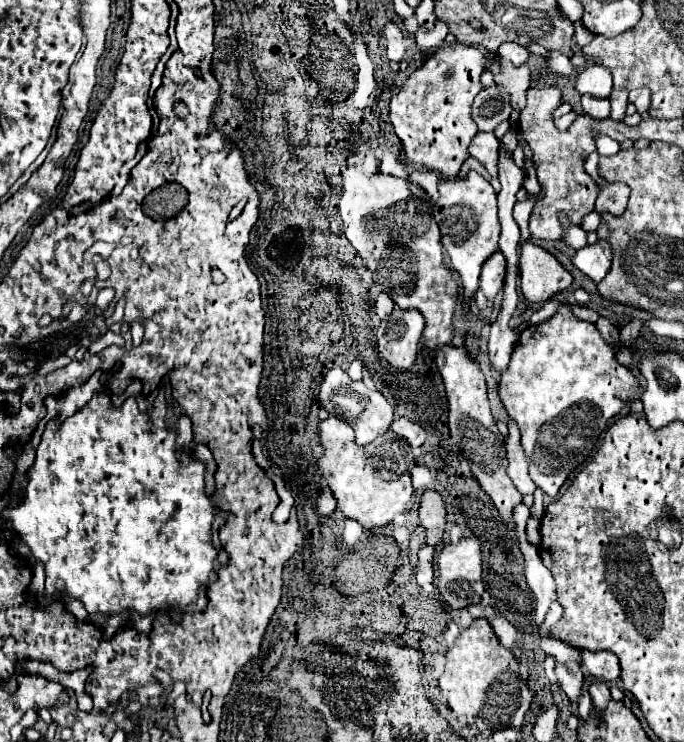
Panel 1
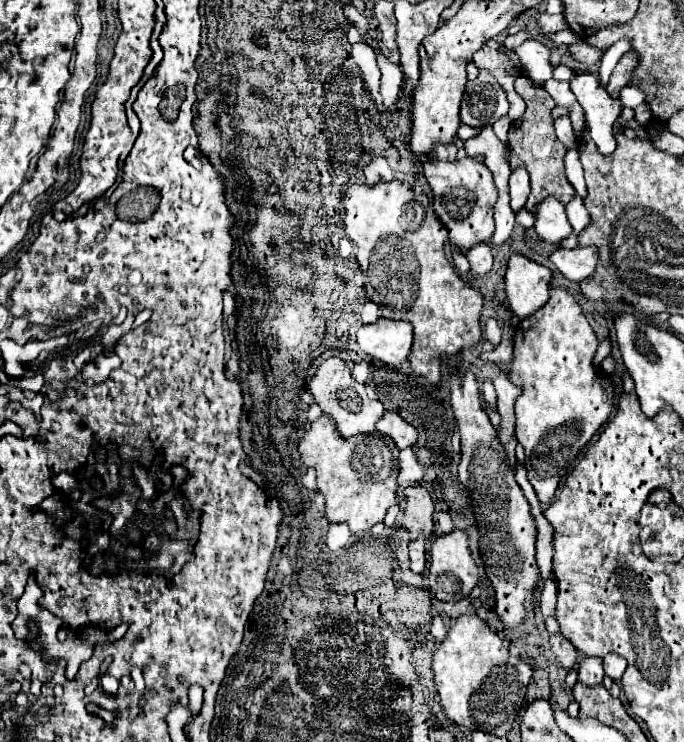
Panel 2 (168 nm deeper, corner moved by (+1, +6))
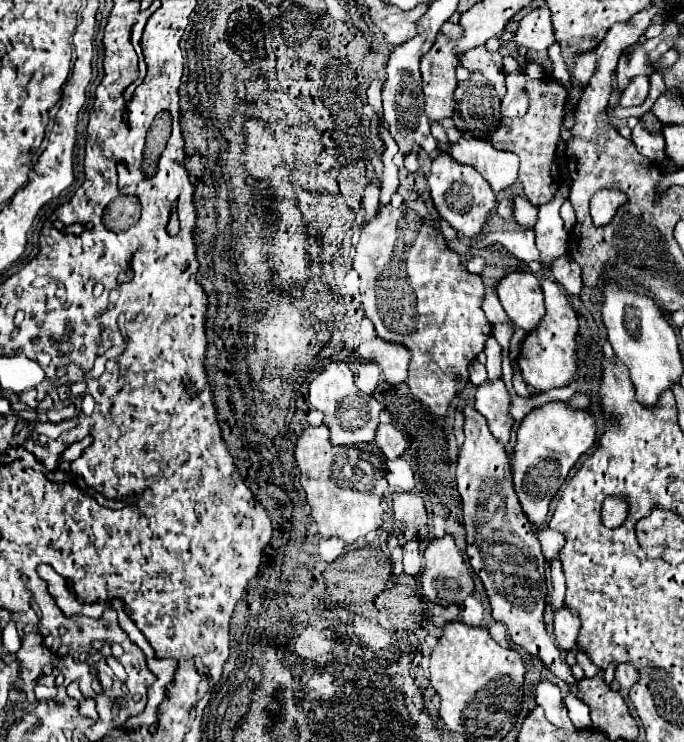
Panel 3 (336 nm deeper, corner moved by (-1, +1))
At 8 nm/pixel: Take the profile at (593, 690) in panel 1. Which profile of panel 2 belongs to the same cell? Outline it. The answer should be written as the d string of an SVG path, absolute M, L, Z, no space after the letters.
M584 658L580 668L578 668L578 680L586 686L598 686L604 680L604 670L602 670L602 660L600 658Z

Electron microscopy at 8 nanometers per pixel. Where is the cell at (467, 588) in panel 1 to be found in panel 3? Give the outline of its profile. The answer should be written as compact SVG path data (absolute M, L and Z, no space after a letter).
M444 535L442 539L430 541L430 545L424 551L424 571L420 573L420 583L422 583L424 597L442 607L460 605L474 591L474 581L472 581L470 569L466 567L464 557L458 551L452 535Z

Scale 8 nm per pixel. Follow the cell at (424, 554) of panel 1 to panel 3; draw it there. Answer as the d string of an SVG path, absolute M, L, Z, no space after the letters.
M410 541L402 545L404 551L404 571L420 571L422 569L422 555L418 549L418 541Z

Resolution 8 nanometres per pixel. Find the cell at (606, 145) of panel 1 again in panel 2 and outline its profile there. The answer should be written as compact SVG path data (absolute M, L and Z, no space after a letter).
M584 72L570 80L570 88L586 114L586 130L602 154L616 150L616 138L612 132L614 120L622 112L620 100L612 98L604 86L598 84L596 76Z

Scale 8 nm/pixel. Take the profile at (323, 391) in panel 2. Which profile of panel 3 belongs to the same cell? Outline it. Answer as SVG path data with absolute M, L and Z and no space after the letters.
M332 361L326 369L310 383L310 403L314 409L324 413L324 425L330 429L332 445L358 445L374 439L380 415L380 403L364 395L354 385L354 375L344 361Z

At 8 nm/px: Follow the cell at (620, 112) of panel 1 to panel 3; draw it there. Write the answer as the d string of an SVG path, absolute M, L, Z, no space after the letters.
M634 45L620 55L620 61L616 67L616 81L620 89L624 89L632 77L650 75L650 73L652 73L652 67L646 65L646 53L640 45Z

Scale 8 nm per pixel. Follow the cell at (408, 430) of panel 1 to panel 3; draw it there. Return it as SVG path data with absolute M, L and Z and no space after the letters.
M378 425L374 443L380 447L386 459L396 459L406 449L406 439L394 425Z

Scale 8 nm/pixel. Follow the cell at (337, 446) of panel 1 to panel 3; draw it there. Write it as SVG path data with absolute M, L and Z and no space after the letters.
M308 427L298 435L294 457L302 473L300 483L312 507L310 515L316 521L322 537L338 537L352 543L360 535L366 535L382 525L382 501L388 487L386 461L374 443L338 447L336 459L336 447L328 441L328 427Z

